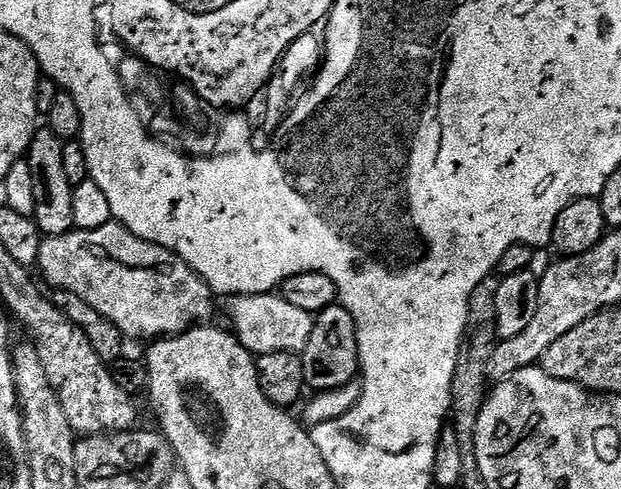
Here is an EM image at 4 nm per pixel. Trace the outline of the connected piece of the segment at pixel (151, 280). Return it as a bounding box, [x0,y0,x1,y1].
[39,221,217,341]

